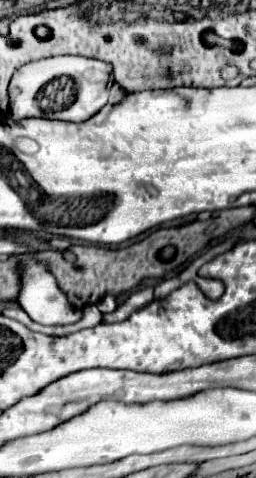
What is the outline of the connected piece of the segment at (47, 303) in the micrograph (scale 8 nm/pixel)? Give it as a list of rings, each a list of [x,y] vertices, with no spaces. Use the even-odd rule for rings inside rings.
[[[28,259],[24,265],[18,303],[36,323],[42,325],[68,325],[82,317],[82,311],[74,309],[58,289],[56,279],[46,271],[46,265],[36,259]]]

